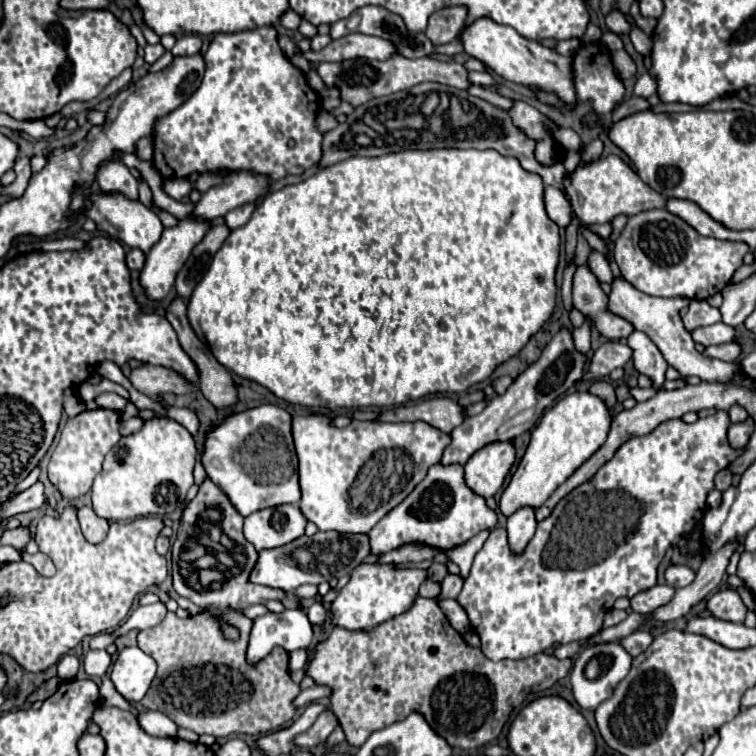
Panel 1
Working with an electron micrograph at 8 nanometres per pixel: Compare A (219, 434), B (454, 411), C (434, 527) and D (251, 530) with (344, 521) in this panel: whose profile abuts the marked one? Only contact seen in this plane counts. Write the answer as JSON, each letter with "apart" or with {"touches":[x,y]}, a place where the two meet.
{"A":{"touches":[296,460]},"B":{"touches":[421,421]},"C":{"touches":[404,497]},"D":{"touches":[302,513]}}

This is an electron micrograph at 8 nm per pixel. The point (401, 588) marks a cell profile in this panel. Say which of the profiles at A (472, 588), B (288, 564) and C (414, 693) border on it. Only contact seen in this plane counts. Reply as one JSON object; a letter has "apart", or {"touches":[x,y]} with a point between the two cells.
{"A":"apart","B":{"touches":[354,567]},"C":{"touches":[378,623]}}

